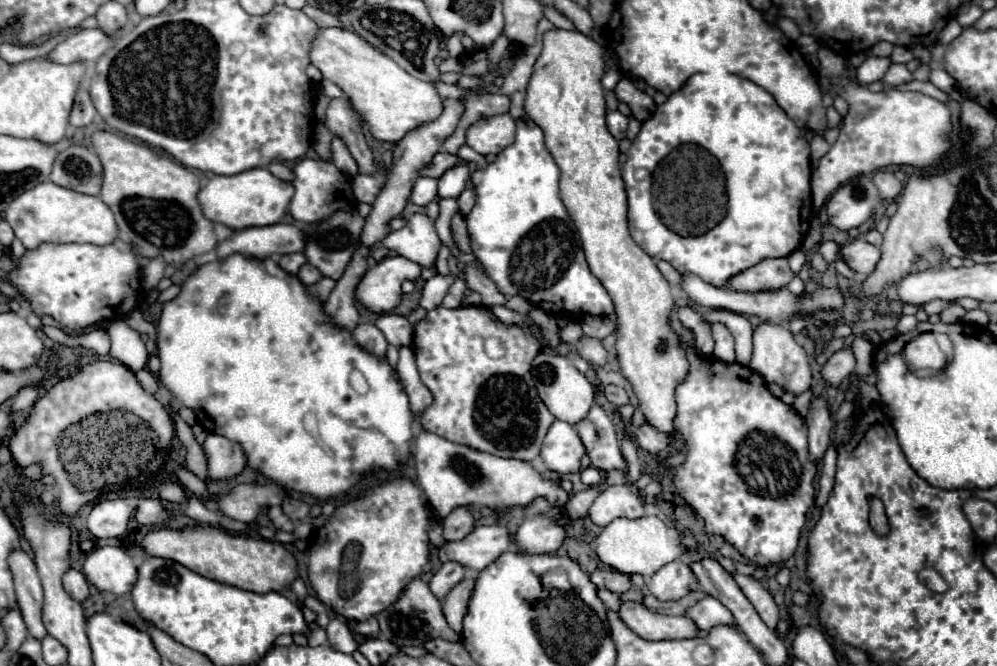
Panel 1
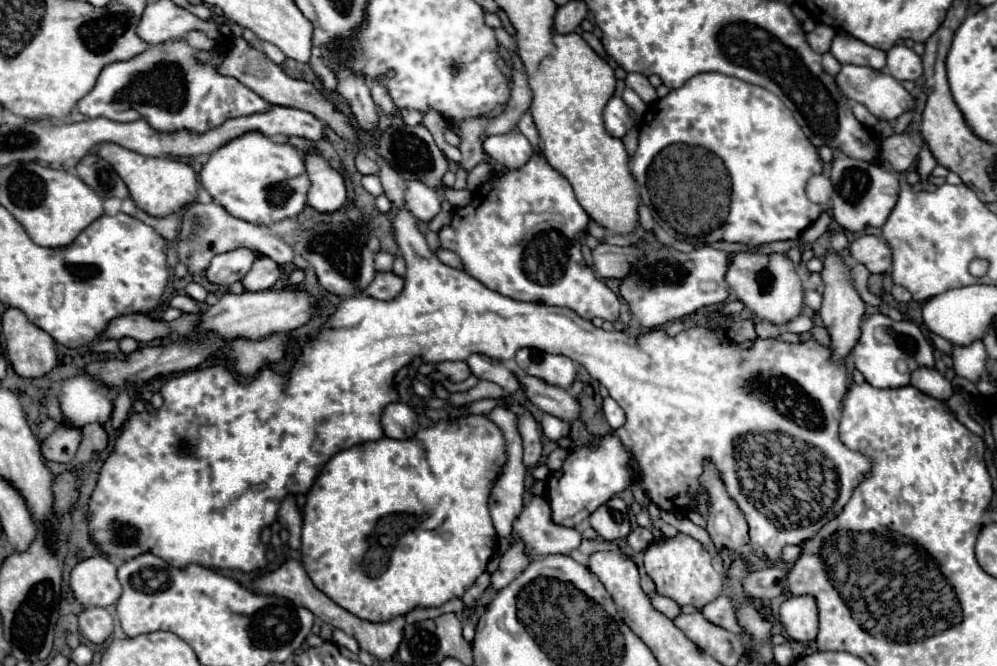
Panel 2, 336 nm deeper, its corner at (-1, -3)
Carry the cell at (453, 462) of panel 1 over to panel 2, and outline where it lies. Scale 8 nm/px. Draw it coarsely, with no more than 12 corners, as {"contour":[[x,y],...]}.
{"contour":[[405,403],[383,411],[383,431],[391,439],[411,439],[417,415]]}

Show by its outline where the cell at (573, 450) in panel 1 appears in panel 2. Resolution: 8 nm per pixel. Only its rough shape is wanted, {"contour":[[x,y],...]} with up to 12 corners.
{"contour":[[553,415],[541,417],[549,441],[559,441],[571,431],[569,423]]}

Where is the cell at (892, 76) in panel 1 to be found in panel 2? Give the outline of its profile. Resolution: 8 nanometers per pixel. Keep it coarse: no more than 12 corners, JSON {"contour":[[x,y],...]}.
{"contour":[[901,43],[887,51],[887,73],[897,81],[923,75],[921,57]]}

